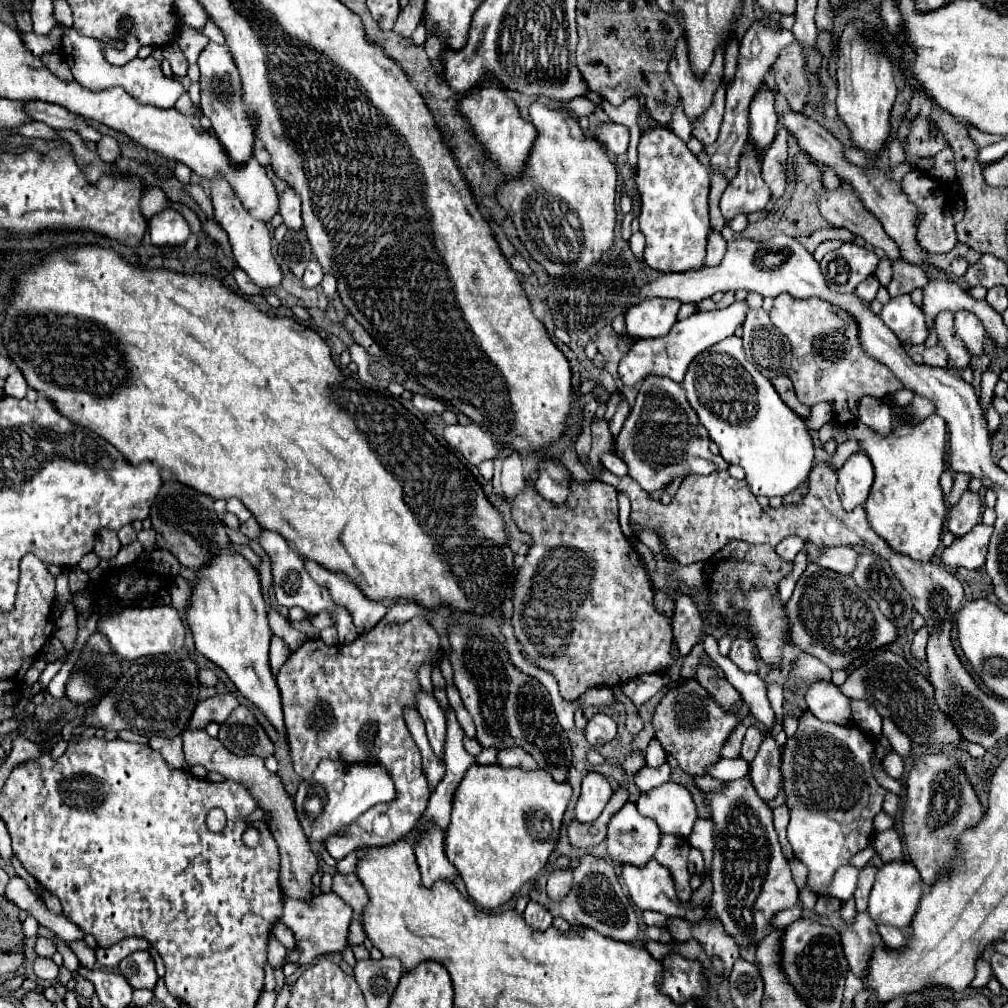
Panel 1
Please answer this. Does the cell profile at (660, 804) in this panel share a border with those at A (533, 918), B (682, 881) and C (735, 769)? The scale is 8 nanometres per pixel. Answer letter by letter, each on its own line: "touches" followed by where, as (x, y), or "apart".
A: apart
B: touches (675, 835)
C: apart

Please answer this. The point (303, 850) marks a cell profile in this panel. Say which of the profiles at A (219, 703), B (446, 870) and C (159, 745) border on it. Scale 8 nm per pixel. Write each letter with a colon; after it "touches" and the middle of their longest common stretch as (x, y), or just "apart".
A: touches (196, 727)
B: apart
C: touches (183, 753)

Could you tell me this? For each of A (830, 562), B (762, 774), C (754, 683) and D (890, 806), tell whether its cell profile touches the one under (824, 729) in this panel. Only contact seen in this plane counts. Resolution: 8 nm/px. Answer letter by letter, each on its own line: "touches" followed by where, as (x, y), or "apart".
A: apart
B: touches (780, 764)
C: apart
D: touches (883, 800)

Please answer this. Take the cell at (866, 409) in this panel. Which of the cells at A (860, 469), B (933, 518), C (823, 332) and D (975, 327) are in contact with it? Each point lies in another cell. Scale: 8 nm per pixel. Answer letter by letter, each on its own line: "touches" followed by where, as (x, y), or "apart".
A: apart
B: touches (875, 429)
C: touches (862, 398)
D: apart

